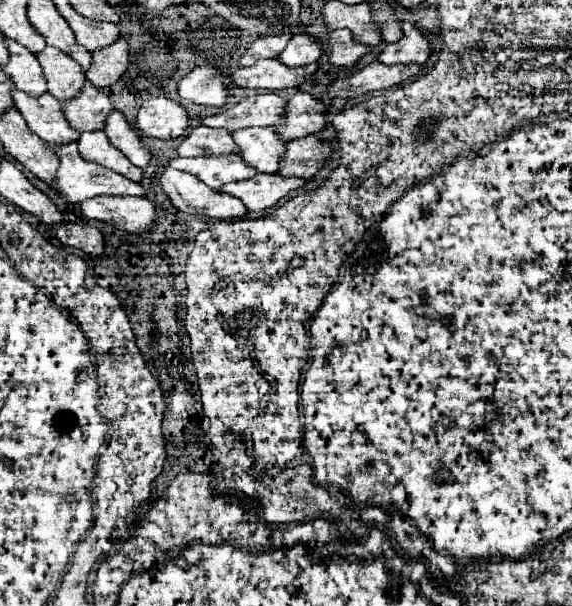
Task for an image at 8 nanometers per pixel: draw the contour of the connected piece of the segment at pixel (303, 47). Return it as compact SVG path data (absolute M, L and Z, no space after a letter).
M296 34L290 38L290 44L276 56L276 60L280 60L290 68L298 68L316 62L320 54L322 54L322 46L314 38L306 34Z

